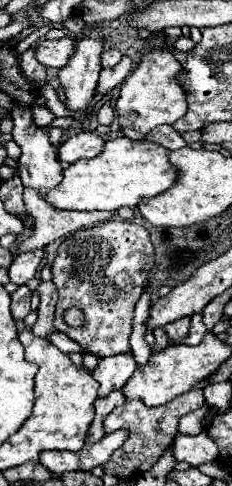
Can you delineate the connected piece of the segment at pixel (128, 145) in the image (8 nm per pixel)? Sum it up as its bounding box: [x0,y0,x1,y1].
[44,136,176,210]

